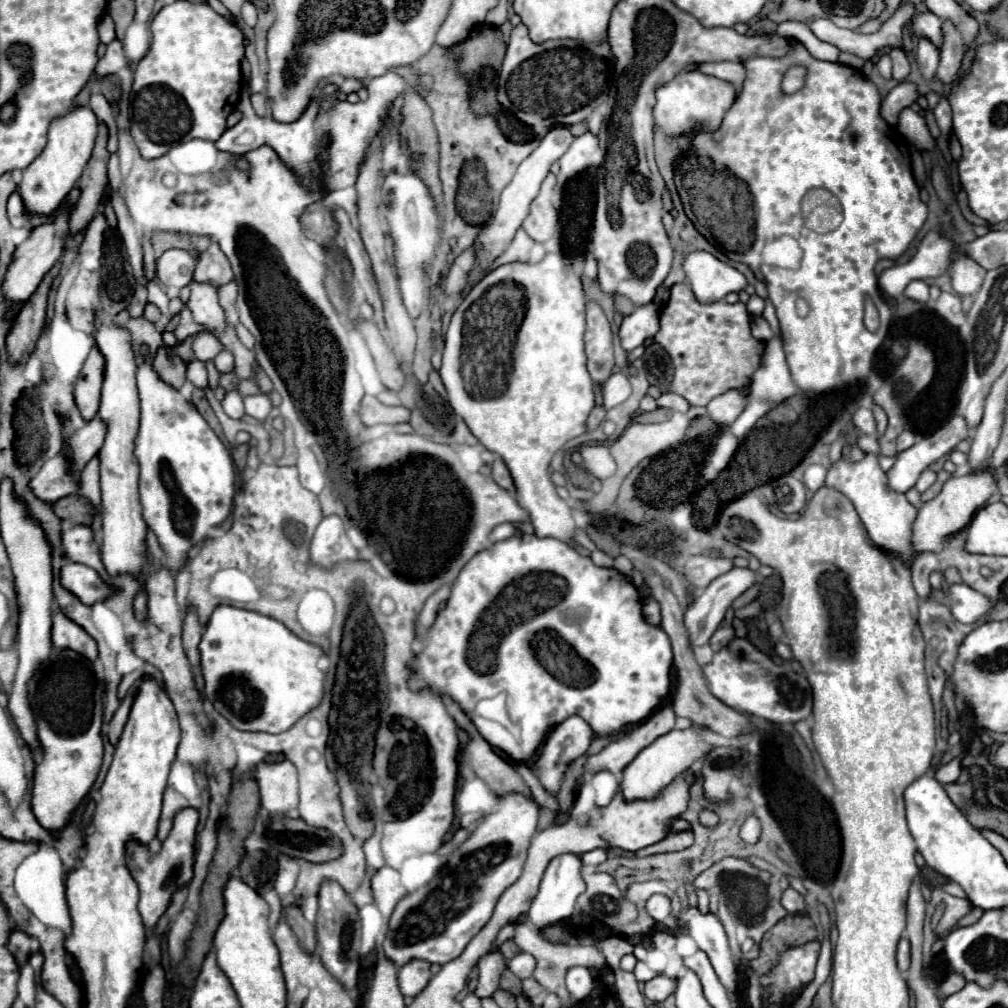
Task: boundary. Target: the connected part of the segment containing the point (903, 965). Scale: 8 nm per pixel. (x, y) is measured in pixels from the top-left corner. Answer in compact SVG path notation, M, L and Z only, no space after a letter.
M901 938L899 944L897 944L897 968L901 972L907 972L907 968L909 968L909 944L907 944L907 938Z

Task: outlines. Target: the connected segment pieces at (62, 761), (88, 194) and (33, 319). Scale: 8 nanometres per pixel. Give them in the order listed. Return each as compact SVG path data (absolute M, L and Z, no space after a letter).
M53 650L49 660L41 662L27 684L29 704L37 722L37 738L43 760L35 766L31 808L43 828L63 828L73 810L81 804L93 786L103 758L103 694L105 682L95 680L93 662L75 650Z
M99 122L99 134L97 134L97 142L91 154L91 160L87 162L83 176L79 178L79 188L81 188L81 198L75 206L75 210L71 212L71 220L69 220L69 228L71 228L71 238L81 232L89 220L95 216L95 208L99 208L103 190L107 186L107 160L109 160L109 152L107 152L107 138L109 138L109 130L105 122Z
M43 280L37 292L29 298L29 302L19 310L13 330L7 336L9 360L23 360L23 356L31 352L31 344L35 344L35 336L39 336L39 328L43 328L47 292L49 292L49 282Z

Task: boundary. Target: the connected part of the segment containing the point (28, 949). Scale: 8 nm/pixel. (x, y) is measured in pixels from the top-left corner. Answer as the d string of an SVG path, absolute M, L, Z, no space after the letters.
M13 930L11 936L9 936L9 950L15 956L17 964L21 966L21 964L25 964L29 960L31 954L39 952L39 942L35 938L27 936L21 930Z

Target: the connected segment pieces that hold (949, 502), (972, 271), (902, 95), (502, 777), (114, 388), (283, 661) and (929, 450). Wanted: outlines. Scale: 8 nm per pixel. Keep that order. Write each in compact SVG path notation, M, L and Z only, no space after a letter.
M985 470L981 474L965 474L965 476L953 476L949 482L945 482L941 494L917 508L917 518L913 522L913 536L911 546L913 554L919 552L941 552L945 538L951 534L957 534L963 530L975 512L997 492L997 482L991 470Z
M955 254L957 258L951 262L951 286L957 294L975 294L979 290L979 284L983 284L983 276L987 274L985 268L979 268L979 264L969 258L967 254Z
M901 82L897 84L881 102L881 118L889 124L889 126L895 126L897 124L897 116L903 108L911 106L915 100L917 100L917 88L915 84L909 84L909 82Z
M469 726L469 734L471 734L471 738L461 748L459 758L463 762L469 762L471 768L475 770L475 774L481 780L485 780L497 796L519 792L525 798L531 798L531 792L525 786L525 782L519 778L515 766L511 762L507 762L505 758L501 758L499 754L495 754L493 748L489 746L489 742L483 740L483 736L479 736L479 732L473 730L473 726Z
M103 326L95 338L105 356L105 382L101 392L99 416L107 424L105 444L99 450L101 460L101 492L103 492L103 542L101 560L109 574L133 572L139 574L143 560L147 560L145 532L147 524L141 516L139 504L139 464L135 460L135 436L139 430L139 394L135 386L135 352L129 342L129 332L117 326Z
M219 606L205 632L199 650L203 648L203 678L205 678L205 696L223 714L229 724L237 730L247 732L271 732L279 734L289 730L301 716L319 706L323 698L323 672L317 668L317 658L323 650L311 642L295 636L285 624L267 618L263 614L241 610L233 606Z
M953 416L945 426L941 426L935 434L921 438L915 446L907 448L905 452L897 454L893 468L887 472L889 488L893 492L905 494L911 490L919 478L919 474L939 460L941 456L949 454L961 440L969 438L973 432L967 432L967 424L963 424L961 416Z

